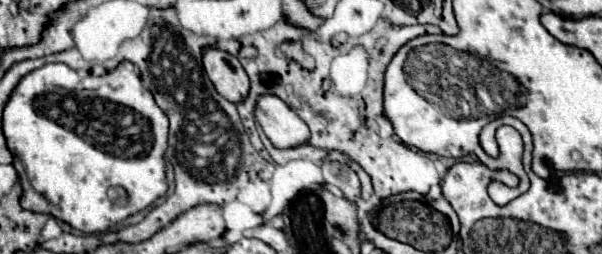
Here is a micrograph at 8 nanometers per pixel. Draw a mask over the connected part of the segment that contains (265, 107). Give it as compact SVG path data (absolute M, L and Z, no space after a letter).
M261 94L257 98L255 118L277 148L299 146L309 138L309 126L275 94Z

